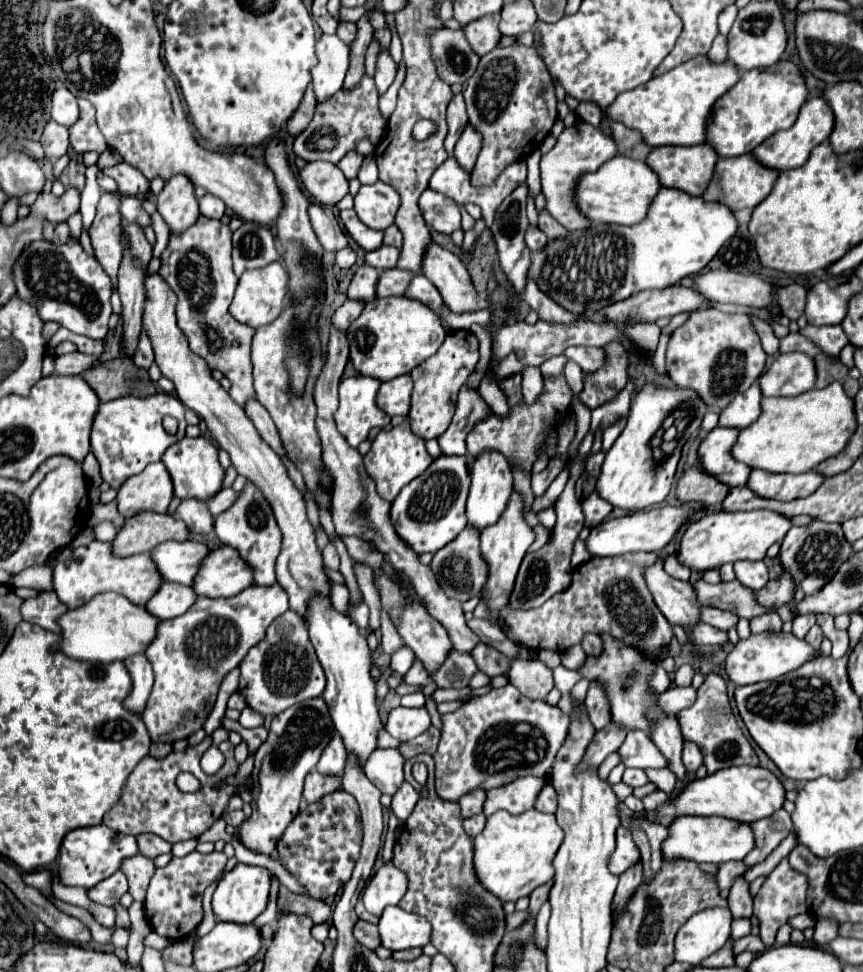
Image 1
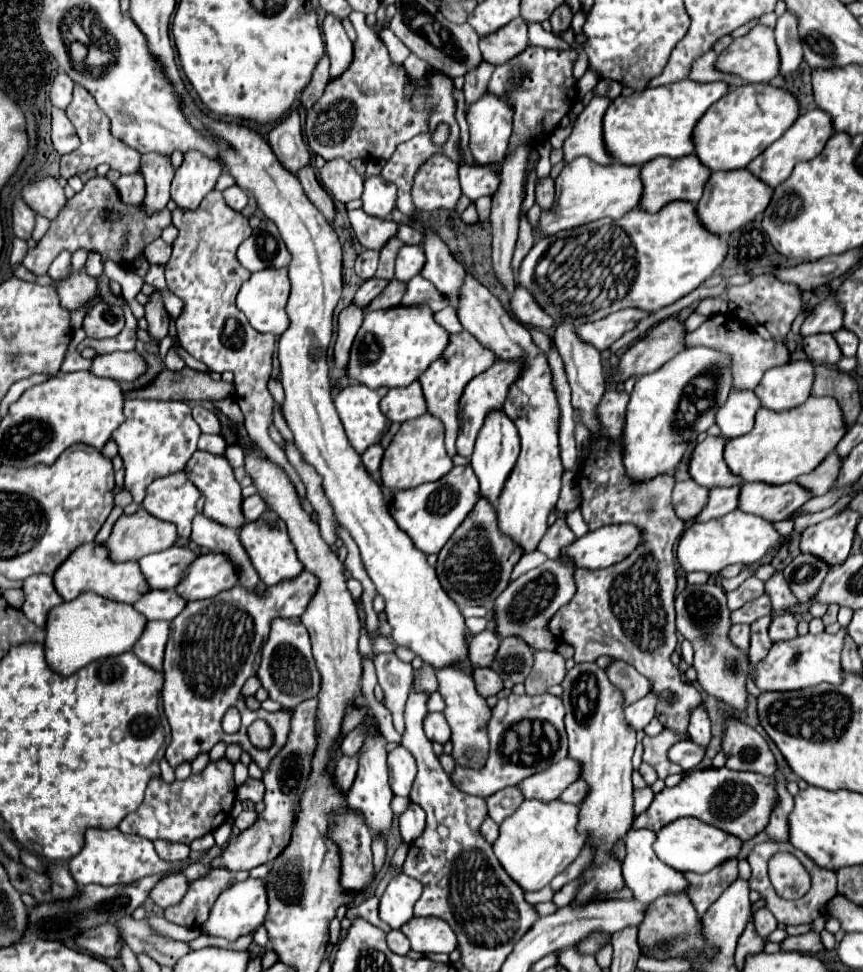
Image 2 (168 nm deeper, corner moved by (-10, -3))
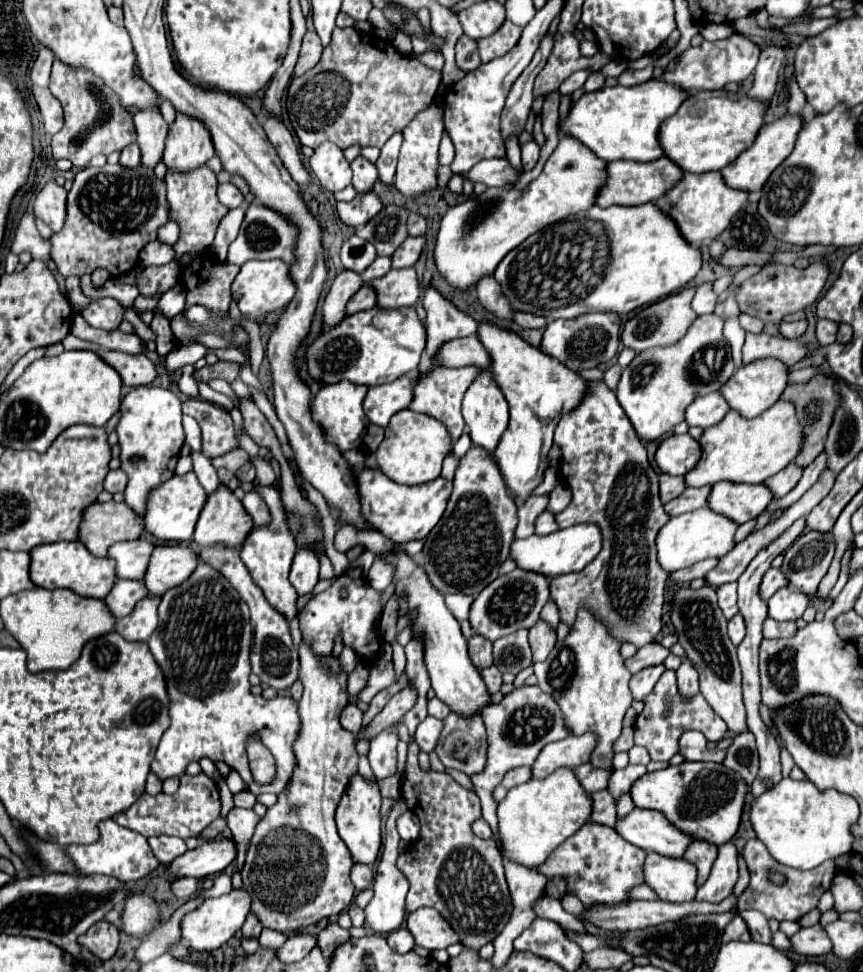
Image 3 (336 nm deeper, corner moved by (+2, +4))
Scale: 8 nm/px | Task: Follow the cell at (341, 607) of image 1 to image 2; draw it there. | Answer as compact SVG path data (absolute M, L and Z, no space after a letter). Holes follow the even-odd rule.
M363 626L361 627L361 631L360 631L360 636L358 641L358 650L362 656L373 660L374 654L371 648L369 633Z

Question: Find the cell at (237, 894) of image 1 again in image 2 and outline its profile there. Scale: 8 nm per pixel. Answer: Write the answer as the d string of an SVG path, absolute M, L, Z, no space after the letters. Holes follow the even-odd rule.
M247 879L241 883L235 883L231 889L227 889L225 893L219 895L219 899L215 901L209 919L205 921L205 925L199 929L205 935L211 937L223 937L227 941L235 941L243 935L253 933L265 919L267 915L267 893L265 893L265 883L261 879Z

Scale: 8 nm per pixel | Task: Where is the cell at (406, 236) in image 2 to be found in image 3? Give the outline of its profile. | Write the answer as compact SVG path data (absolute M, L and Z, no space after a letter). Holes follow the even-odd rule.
M409 214L409 218L407 218L407 234L409 236L423 236L425 230L427 230L425 218L419 216L419 214Z

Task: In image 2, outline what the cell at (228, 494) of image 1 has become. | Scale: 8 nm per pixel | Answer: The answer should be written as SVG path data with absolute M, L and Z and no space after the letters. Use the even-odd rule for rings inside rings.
M255 493L243 501L243 513L245 513L247 521L257 521L265 511L271 511L271 507L263 501L263 497L259 493Z

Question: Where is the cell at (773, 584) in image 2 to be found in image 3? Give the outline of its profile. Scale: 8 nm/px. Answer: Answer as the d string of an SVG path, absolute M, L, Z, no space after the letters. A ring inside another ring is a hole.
M789 586L779 588L767 602L769 616L773 620L797 620L809 606L809 598L803 594L797 594L797 590L791 590Z

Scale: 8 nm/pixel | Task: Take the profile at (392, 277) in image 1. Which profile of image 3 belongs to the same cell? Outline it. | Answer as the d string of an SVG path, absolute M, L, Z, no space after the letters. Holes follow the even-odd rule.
M361 286L357 290L357 294L349 300L347 304L347 314L355 314L355 312L361 312L361 310L367 310L367 308L373 308L377 304L377 294L371 286Z

